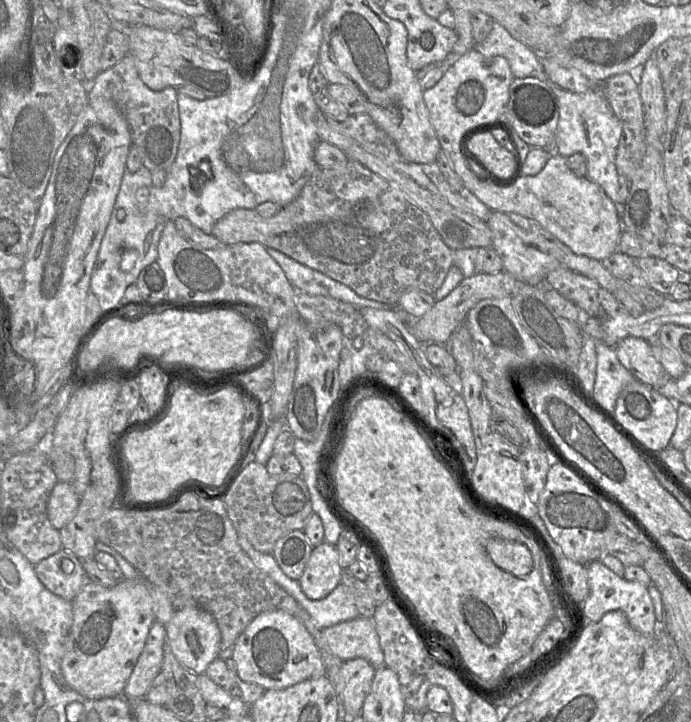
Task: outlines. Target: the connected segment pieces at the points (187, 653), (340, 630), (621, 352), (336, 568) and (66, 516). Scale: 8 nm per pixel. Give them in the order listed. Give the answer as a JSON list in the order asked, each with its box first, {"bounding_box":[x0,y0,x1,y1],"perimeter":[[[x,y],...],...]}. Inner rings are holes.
[{"bounding_box":[165,606,221,675],"perimeter":[[[186,606],[176,610],[165,624],[166,643],[177,660],[196,675],[205,673],[208,665],[213,662],[220,650],[221,633],[213,615],[199,606]]]},{"bounding_box":[318,616,384,669],"perimeter":[[[359,616],[324,628],[318,635],[318,645],[341,661],[363,658],[375,669],[384,666],[384,655],[372,618]]]},{"bounding_box":[614,337,671,389],"perimeter":[[[627,337],[614,348],[620,363],[636,380],[658,389],[671,379],[655,358],[648,340]]]},{"bounding_box":[298,541,342,600],"perimeter":[[[324,541],[313,548],[298,582],[309,599],[320,600],[341,583],[342,570],[336,546]]]},{"bounding_box":[47,482,79,530],"perimeter":[[[57,482],[47,501],[47,516],[51,525],[59,530],[76,514],[79,497],[73,487],[65,482]]]}]

